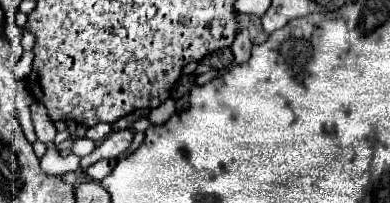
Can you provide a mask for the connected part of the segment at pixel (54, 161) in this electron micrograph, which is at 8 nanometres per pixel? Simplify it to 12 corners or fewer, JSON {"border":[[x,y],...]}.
{"border":[[54,142],[46,144],[42,170],[60,176],[78,170],[78,156],[60,156]]}

